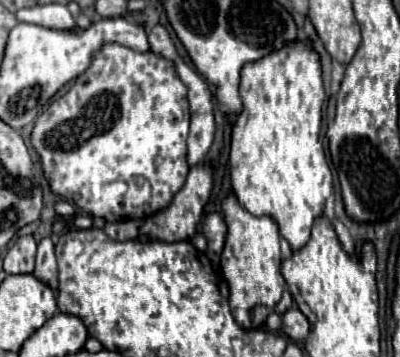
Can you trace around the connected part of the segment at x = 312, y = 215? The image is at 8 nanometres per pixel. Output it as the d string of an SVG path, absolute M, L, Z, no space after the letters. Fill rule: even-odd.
M288 43L284 49L270 53L268 57L256 61L256 63L248 63L242 69L242 81L240 81L240 97L242 97L242 113L236 117L234 125L232 125L232 143L230 143L230 175L232 175L232 189L234 195L238 197L240 193L240 205L250 211L252 215L266 215L272 217L280 229L280 235L290 243L292 251L298 251L300 247L304 247L304 243L308 243L310 239L310 231L312 231L312 223L324 213L326 207L326 199L332 193L332 173L328 169L328 163L324 159L324 149L320 143L320 125L322 125L322 101L324 101L324 87L322 87L322 71L320 71L320 61L318 55L308 47L308 43Z

